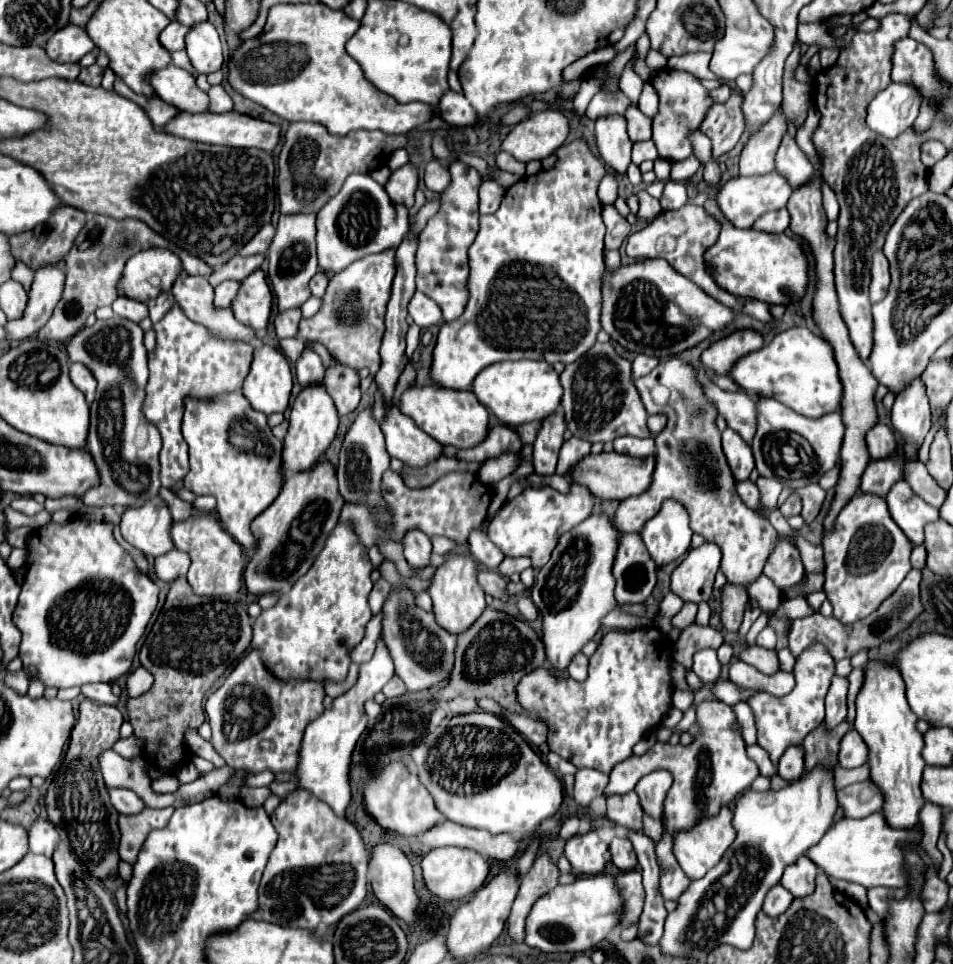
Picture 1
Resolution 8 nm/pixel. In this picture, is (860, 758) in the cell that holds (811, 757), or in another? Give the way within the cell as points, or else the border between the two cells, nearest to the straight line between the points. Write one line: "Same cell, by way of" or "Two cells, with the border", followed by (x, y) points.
Two cells, with the border (839, 765), (837, 757), (839, 754), (840, 742), (842, 741), (842, 738), (851, 729), (853, 729)

